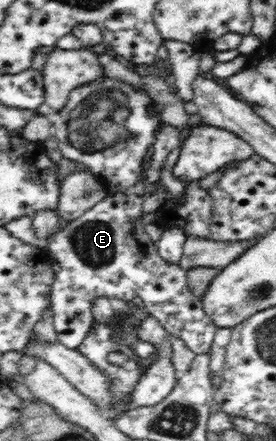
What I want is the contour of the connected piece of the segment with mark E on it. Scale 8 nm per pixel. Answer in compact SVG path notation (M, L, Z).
M110 192L108 197L104 197L102 201L96 203L95 207L88 209L82 217L76 219L76 221L65 223L62 226L61 231L52 233L50 237L47 237L48 246L47 252L50 256L55 259L55 262L60 266L60 271L55 274L55 282L51 285L51 305L53 306L53 325L56 331L56 339L58 342L63 343L66 347L70 349L77 349L77 347L83 342L85 335L92 331L92 327L96 321L94 320L94 314L92 314L92 304L93 301L100 296L108 296L110 298L118 298L124 301L130 301L136 296L140 296L143 299L144 307L149 313L159 322L159 325L172 336L176 336L184 340L186 348L192 349L194 355L208 354L210 353L212 341L214 341L214 335L218 327L212 322L212 319L206 315L201 298L196 297L190 290L187 284L187 271L182 269L180 265L174 266L168 262L164 262L164 259L160 258L158 254L157 245L154 241L151 241L148 234L146 234L145 226L142 225L141 220L143 219L142 204L144 202L144 197L138 195L125 195L123 192Z

